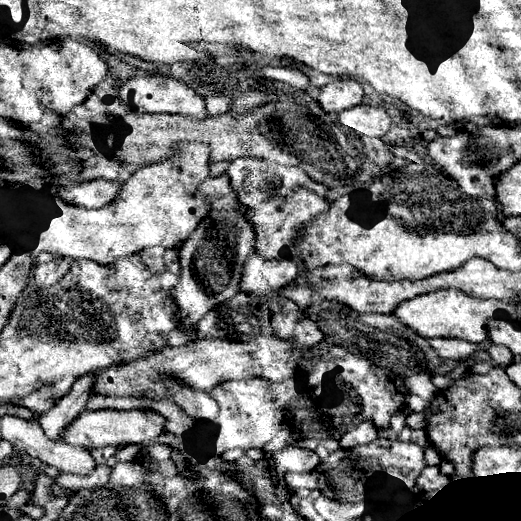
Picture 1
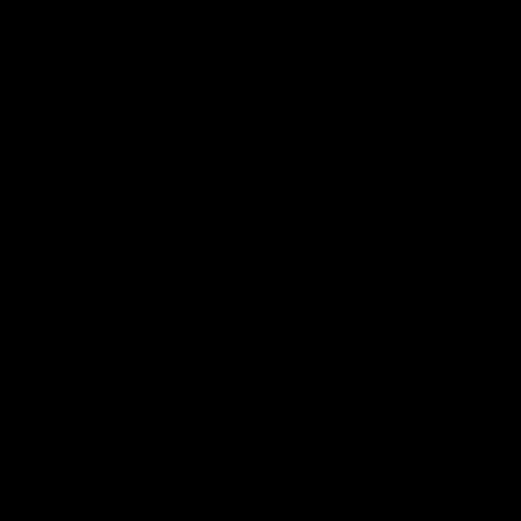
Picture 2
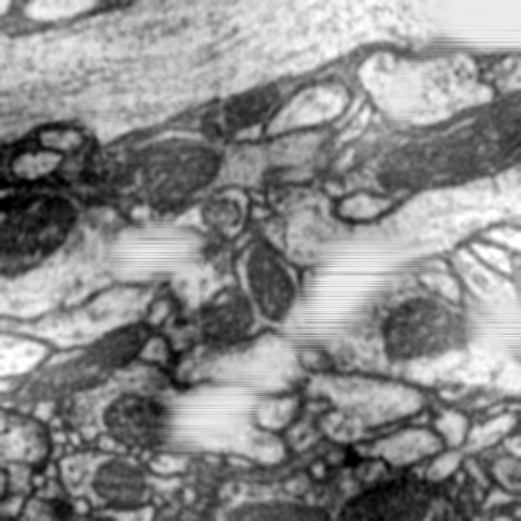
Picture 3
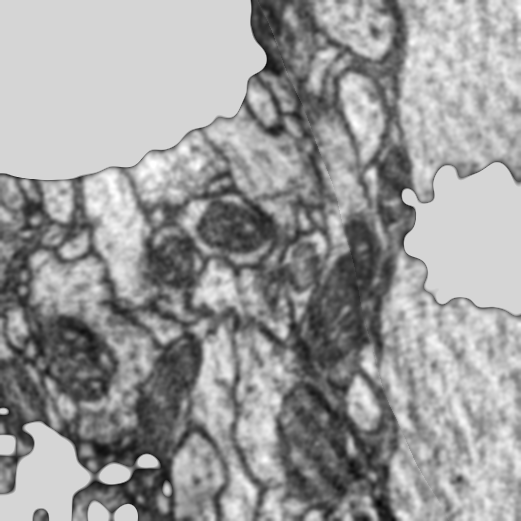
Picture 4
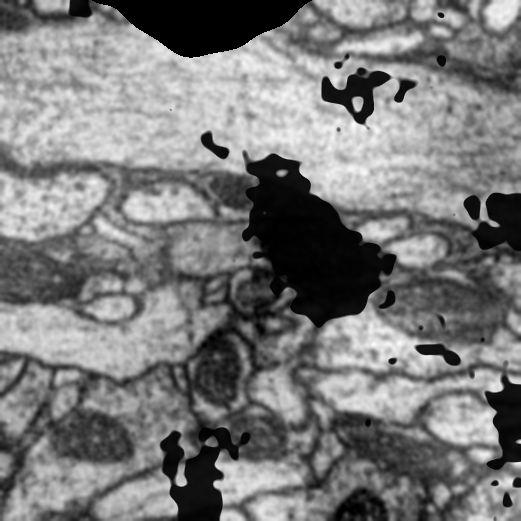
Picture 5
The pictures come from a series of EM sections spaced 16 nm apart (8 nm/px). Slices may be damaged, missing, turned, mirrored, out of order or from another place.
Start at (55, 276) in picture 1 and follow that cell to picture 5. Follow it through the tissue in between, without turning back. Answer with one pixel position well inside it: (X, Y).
(64, 400)

